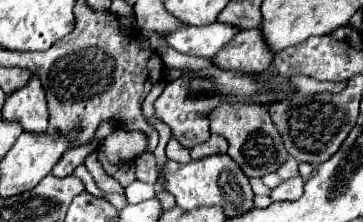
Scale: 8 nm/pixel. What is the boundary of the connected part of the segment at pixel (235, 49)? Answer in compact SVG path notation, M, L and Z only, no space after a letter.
M251 28L239 32L217 56L213 56L213 62L223 70L263 74L273 62L273 56L275 54L265 44L261 28Z

